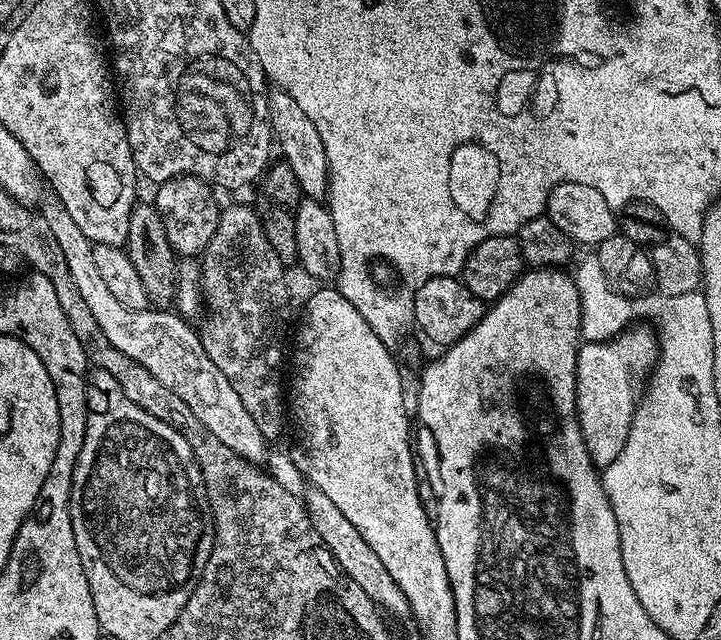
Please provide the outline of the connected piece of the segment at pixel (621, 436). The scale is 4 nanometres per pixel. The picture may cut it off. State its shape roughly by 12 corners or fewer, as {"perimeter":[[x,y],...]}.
{"perimeter":[[651,327],[581,343],[576,413],[603,470],[622,454],[638,388]]}

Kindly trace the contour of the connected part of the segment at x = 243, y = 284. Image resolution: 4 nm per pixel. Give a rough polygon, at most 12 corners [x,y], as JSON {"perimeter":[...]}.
{"perimeter":[[259,211],[204,248],[202,346],[258,430],[286,424],[286,265]]}

